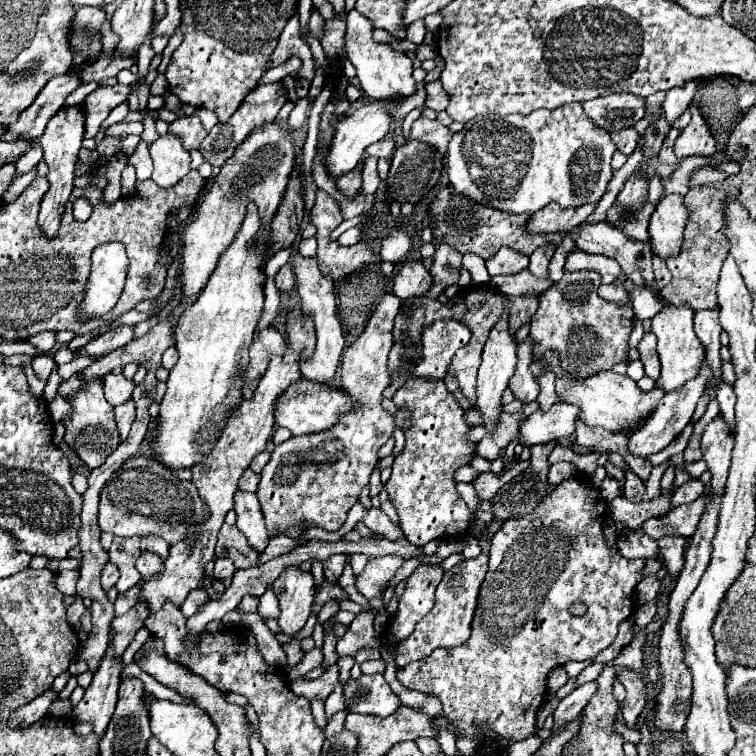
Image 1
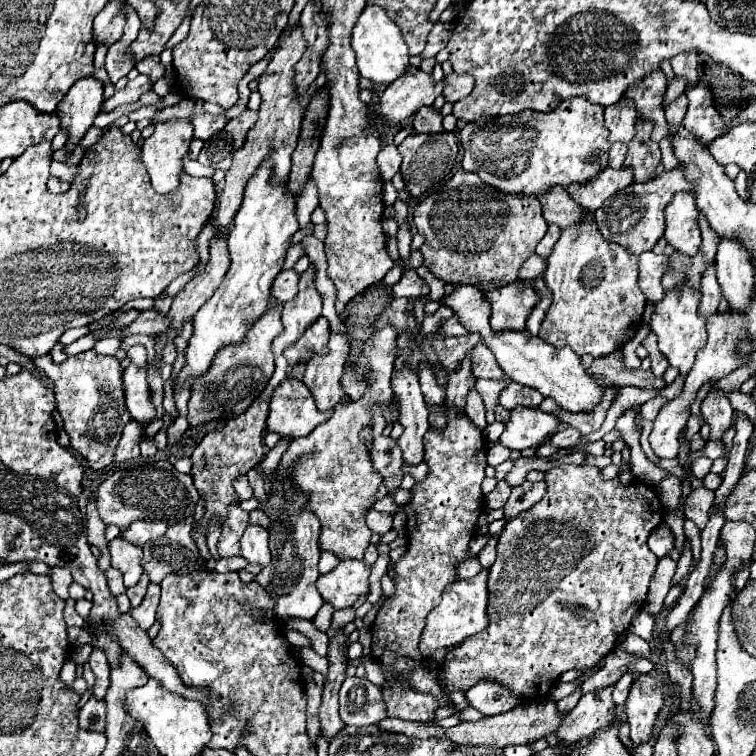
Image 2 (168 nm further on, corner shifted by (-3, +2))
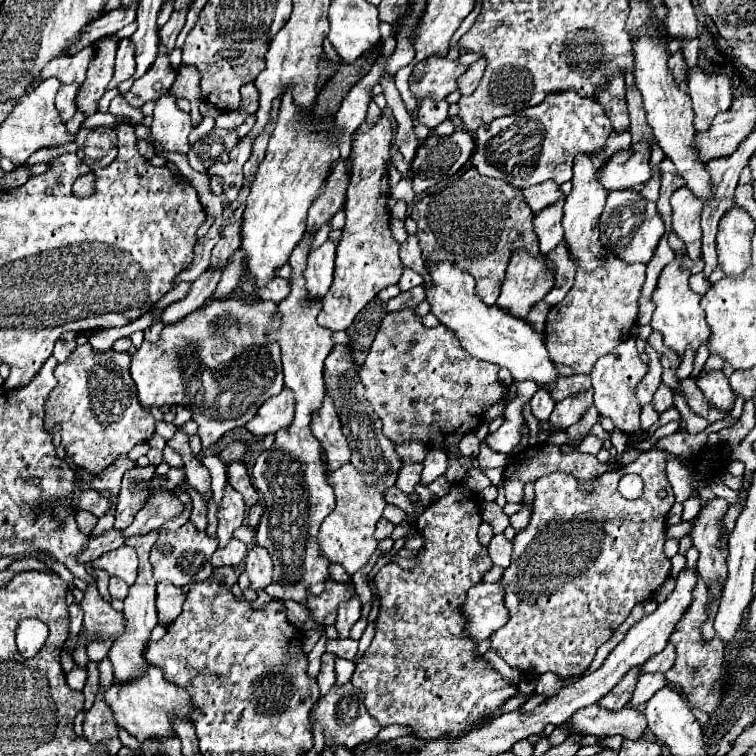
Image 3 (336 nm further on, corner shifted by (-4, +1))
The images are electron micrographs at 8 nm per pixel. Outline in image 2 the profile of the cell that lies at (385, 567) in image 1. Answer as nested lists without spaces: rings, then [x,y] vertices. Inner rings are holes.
[[[341,561],[331,573],[319,577],[317,589],[323,601],[333,605],[335,611],[351,607],[367,591],[369,571],[371,569],[363,561]]]

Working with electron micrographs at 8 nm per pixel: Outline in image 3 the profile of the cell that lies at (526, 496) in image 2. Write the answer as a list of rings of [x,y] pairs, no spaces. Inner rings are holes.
[[[520,502],[520,510],[510,516],[510,524],[518,532],[518,530],[522,530],[522,526],[526,526],[528,520],[530,520],[530,506],[526,502]]]

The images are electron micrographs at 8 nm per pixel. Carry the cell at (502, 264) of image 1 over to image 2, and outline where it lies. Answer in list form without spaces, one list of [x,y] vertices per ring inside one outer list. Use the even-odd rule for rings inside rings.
[[[531,255],[531,257],[527,259],[527,263],[521,267],[519,279],[535,279],[535,277],[539,277],[543,271],[545,271],[545,261],[541,261],[541,257],[537,257],[537,255]]]

